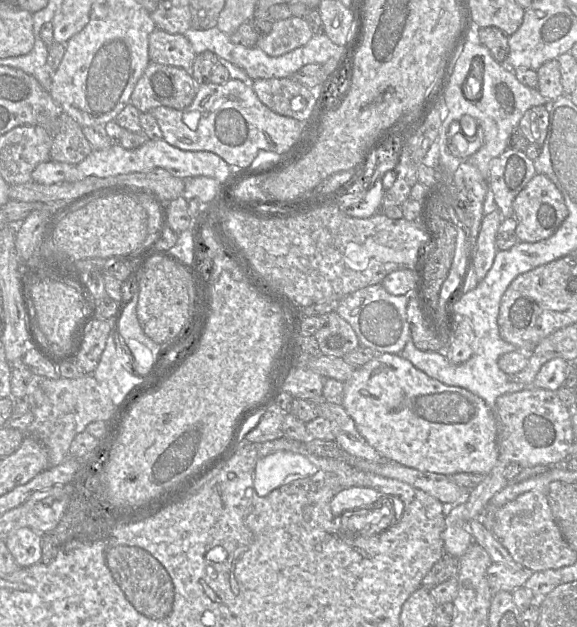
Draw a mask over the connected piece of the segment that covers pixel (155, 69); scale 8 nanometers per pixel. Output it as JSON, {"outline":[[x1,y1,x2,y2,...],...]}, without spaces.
{"outline":[[150,61,134,87,130,103,140,112,158,106,183,110,192,103,198,87,190,72]]}

